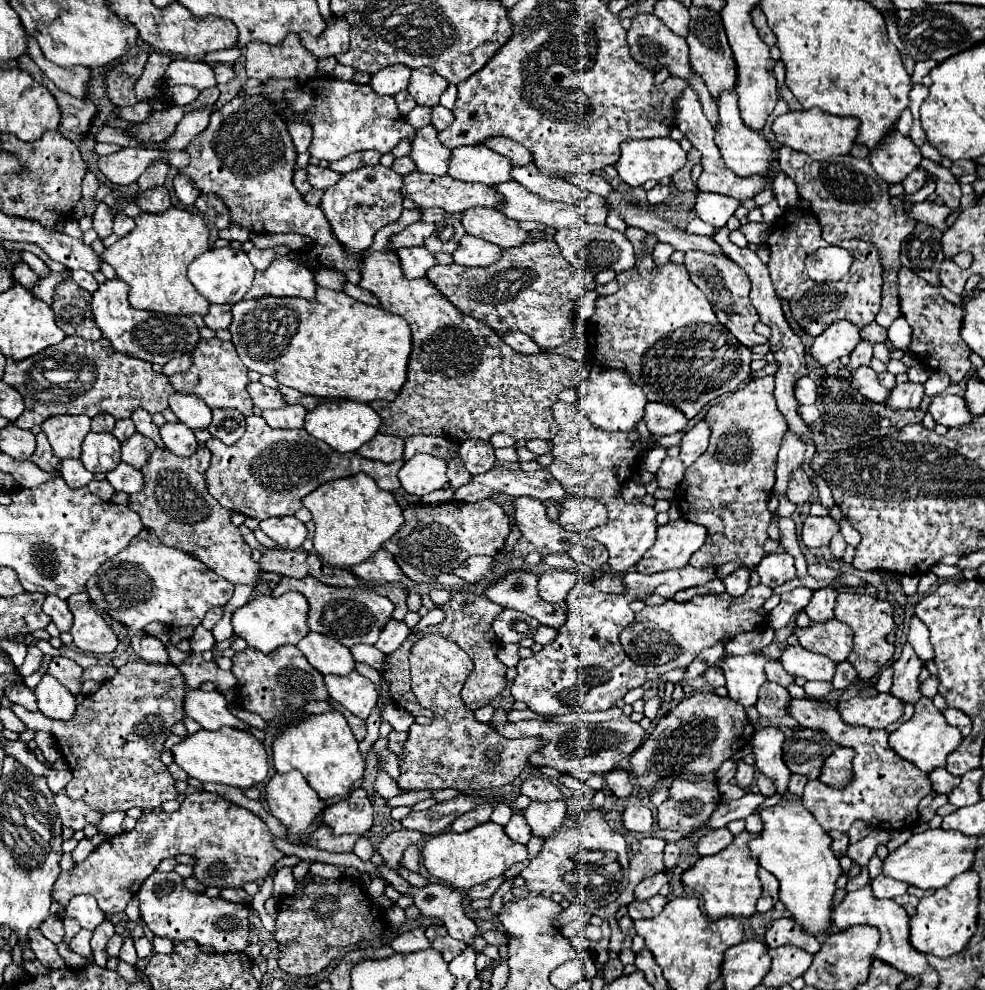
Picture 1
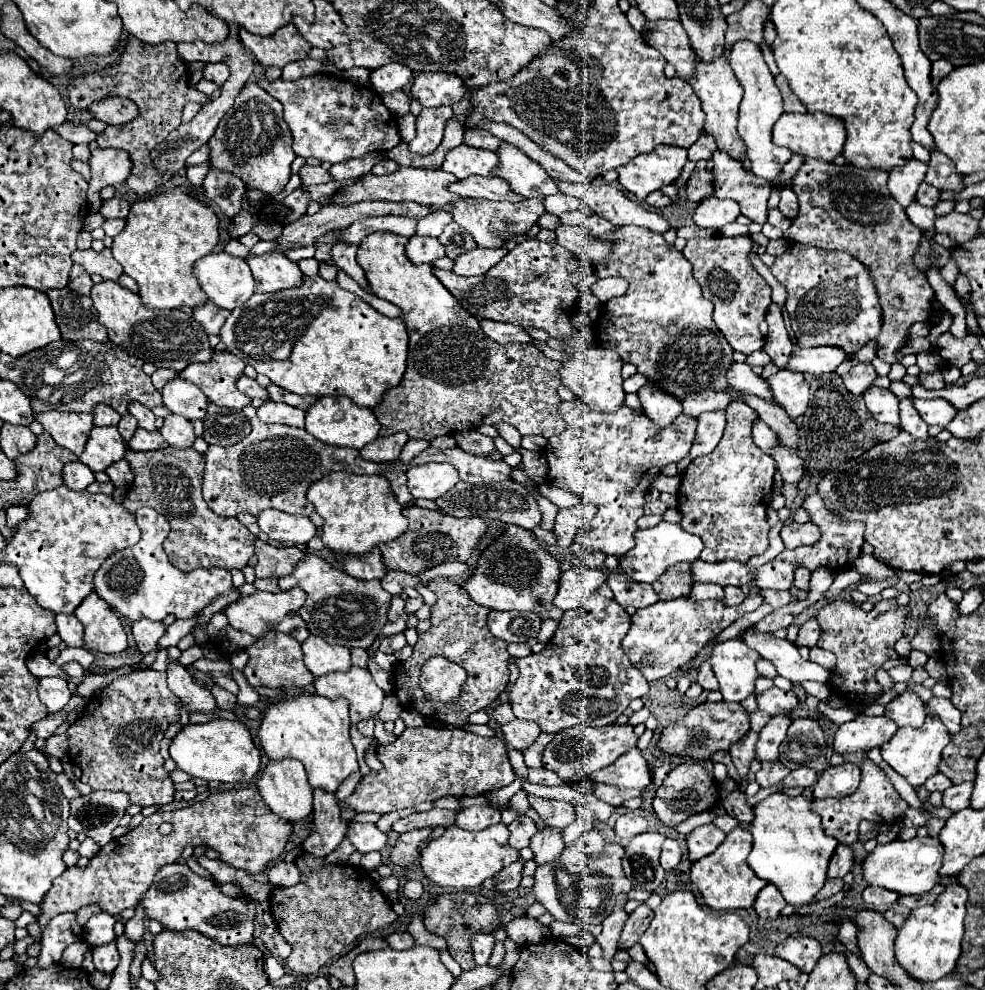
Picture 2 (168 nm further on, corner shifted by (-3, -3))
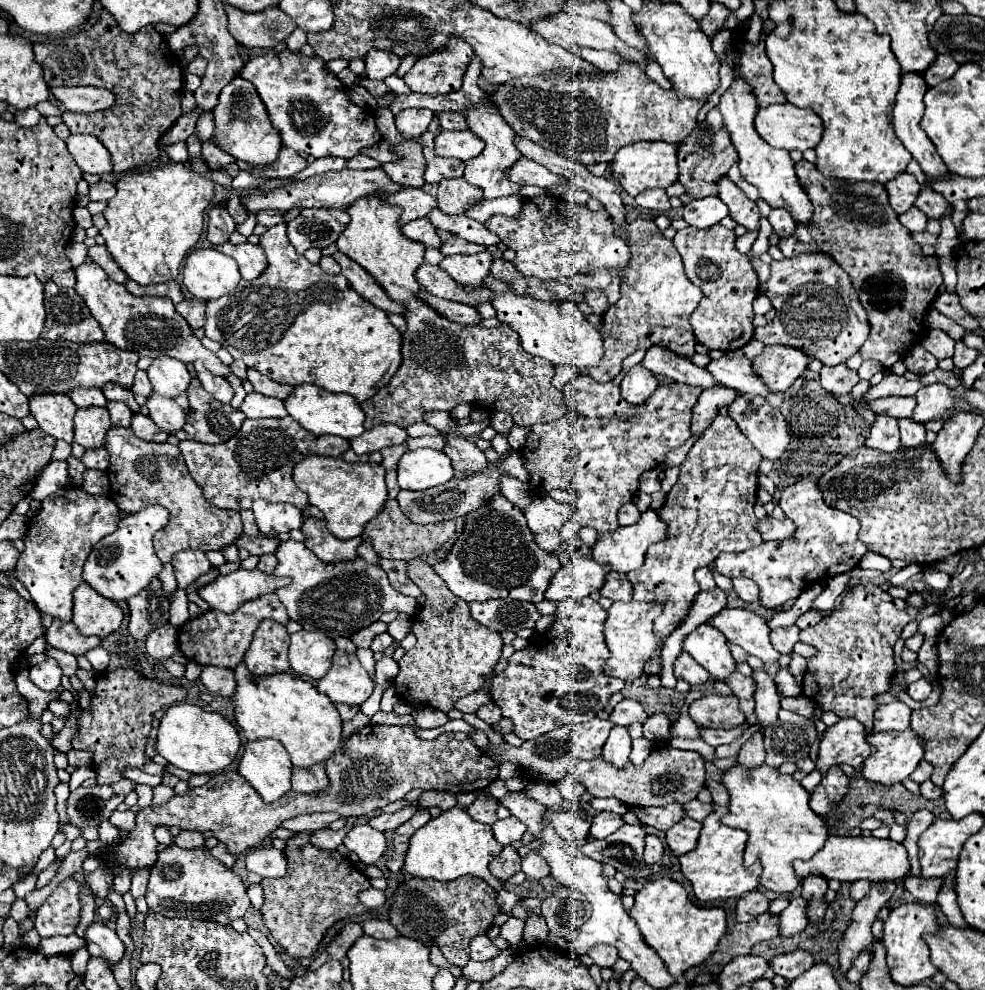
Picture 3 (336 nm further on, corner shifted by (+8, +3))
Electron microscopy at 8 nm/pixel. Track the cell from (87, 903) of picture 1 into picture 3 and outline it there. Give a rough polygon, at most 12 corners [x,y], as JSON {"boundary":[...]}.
{"boundary":[[102,922],[86,930],[86,948],[112,970],[126,954],[124,942]]}

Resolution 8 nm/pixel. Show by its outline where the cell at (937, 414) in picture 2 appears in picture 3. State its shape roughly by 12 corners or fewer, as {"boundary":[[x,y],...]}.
{"boundary":[[890,396],[866,402],[874,414],[908,418],[916,400]]}

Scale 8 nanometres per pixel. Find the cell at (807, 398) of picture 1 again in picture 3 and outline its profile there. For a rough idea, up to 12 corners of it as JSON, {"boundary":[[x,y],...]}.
{"boundary":[[722,356],[706,370],[722,386],[754,392],[772,406],[784,394],[768,394],[746,356]]}

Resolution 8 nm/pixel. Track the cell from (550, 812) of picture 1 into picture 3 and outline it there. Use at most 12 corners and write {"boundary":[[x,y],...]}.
{"boundary":[[536,852],[522,860],[522,872],[530,882],[550,876]]}

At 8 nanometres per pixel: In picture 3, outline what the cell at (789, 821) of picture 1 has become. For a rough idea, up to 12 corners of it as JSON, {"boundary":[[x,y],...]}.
{"boundary":[[762,764],[722,772],[722,824],[748,832],[744,866],[798,890],[792,862],[828,838],[794,776]]}

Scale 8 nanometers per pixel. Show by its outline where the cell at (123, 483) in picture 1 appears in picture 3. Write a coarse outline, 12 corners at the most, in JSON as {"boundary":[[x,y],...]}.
{"boundary":[[90,448],[82,462],[86,468],[106,470],[110,464],[104,448]]}

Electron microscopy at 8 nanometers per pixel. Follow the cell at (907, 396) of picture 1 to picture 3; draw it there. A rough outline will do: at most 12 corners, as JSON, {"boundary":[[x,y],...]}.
{"boundary":[[900,418],[902,446],[926,446],[922,424]]}

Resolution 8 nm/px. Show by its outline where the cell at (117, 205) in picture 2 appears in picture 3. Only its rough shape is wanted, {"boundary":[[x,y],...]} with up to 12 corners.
{"boundary":[[112,182],[90,186],[90,200],[110,200],[116,194]]}

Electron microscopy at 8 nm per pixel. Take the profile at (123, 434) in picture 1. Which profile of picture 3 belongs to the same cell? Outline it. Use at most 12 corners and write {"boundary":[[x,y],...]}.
{"boundary":[[108,402],[114,426],[130,426],[134,412],[124,402]]}

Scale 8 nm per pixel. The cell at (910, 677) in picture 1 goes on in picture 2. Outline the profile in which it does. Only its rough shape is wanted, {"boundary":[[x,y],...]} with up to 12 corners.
{"boundary":[[913,690],[885,706],[897,726],[919,728],[925,706]]}

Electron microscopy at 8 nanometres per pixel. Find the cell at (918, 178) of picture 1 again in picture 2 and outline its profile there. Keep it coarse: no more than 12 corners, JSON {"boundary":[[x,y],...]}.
{"boundary":[[927,182],[917,190],[917,202],[935,206],[939,190]]}

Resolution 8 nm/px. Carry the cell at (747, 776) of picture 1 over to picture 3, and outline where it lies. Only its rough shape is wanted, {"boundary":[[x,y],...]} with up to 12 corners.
{"boundary":[[746,726],[738,730],[704,728],[700,736],[710,746],[730,744],[736,740]]}

